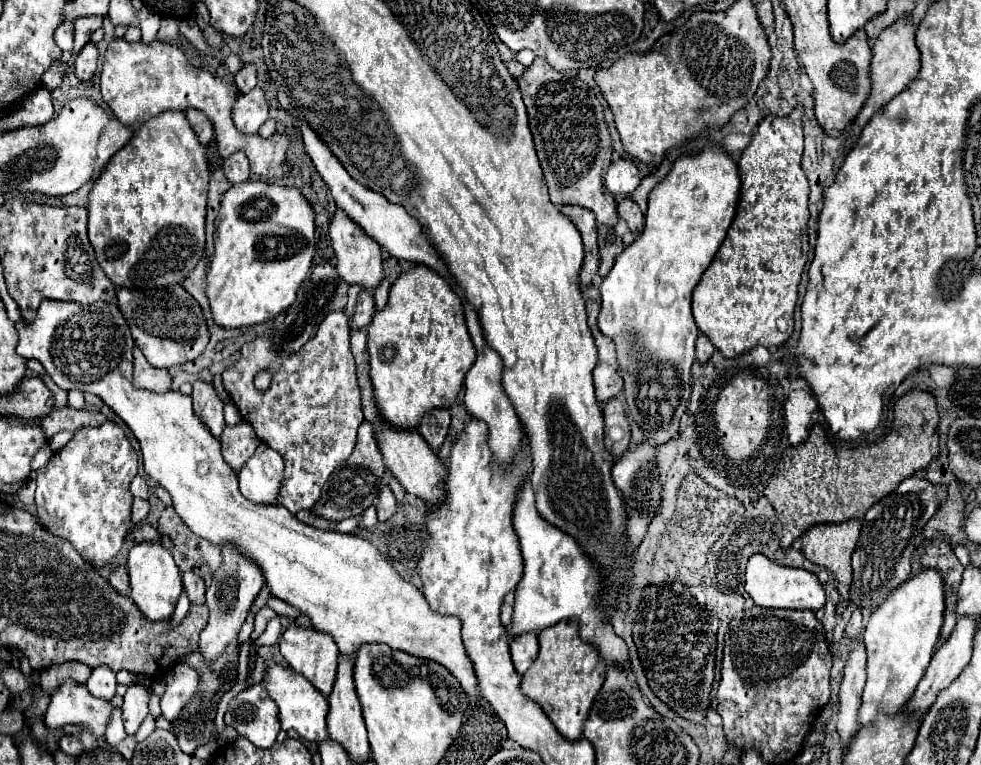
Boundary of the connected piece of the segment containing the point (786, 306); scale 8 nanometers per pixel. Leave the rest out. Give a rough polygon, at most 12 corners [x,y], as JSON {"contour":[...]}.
{"contour":[[802,113],[766,115],[692,295],[724,357],[794,331],[808,261]]}

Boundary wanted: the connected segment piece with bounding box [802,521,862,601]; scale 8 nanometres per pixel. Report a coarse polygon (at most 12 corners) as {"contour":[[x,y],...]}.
{"contour":[[860,521],[814,525],[802,535],[808,561],[826,567],[850,599],[850,557]]}

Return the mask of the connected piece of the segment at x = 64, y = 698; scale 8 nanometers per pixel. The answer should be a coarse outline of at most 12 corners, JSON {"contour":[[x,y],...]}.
{"contour":[[66,681],[46,725],[76,725],[100,739],[116,707]]}

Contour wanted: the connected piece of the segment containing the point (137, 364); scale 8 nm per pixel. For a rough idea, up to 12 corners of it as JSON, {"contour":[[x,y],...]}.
{"contour":[[134,347],[134,387],[162,393],[168,371],[152,367]]}

